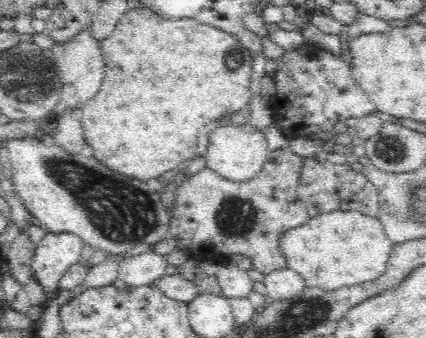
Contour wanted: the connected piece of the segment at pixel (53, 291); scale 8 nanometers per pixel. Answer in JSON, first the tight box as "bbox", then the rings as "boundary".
{"bbox":[32,232,83,303],"boundary":[[[47,232],[37,244],[32,270],[37,285],[43,288],[45,303],[63,293],[60,289],[60,279],[69,267],[80,260],[81,249],[83,240],[77,235],[66,233]]]}

